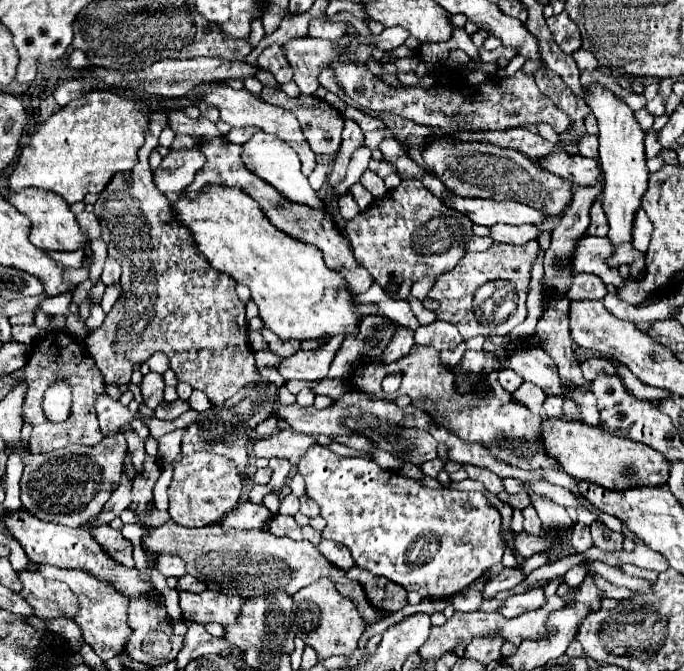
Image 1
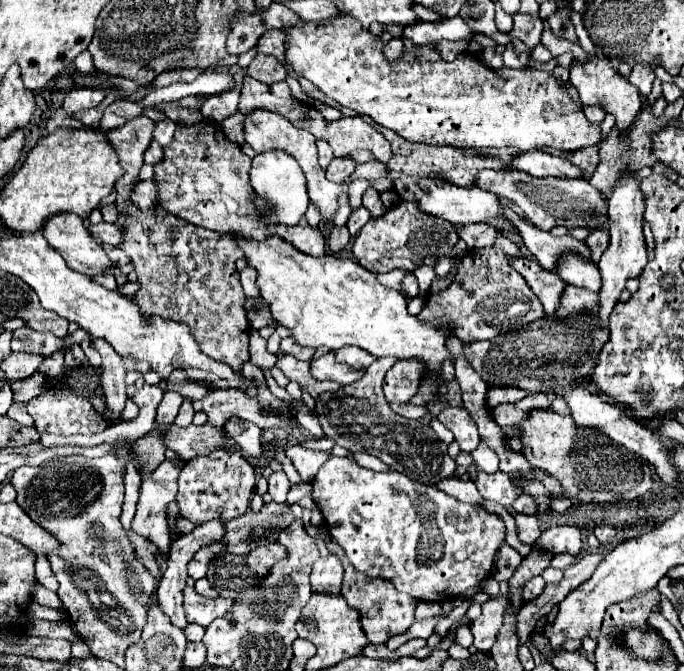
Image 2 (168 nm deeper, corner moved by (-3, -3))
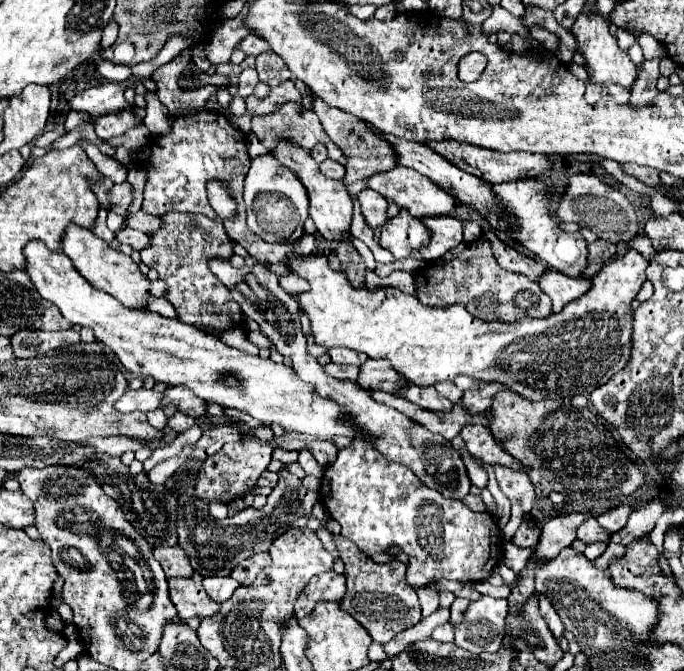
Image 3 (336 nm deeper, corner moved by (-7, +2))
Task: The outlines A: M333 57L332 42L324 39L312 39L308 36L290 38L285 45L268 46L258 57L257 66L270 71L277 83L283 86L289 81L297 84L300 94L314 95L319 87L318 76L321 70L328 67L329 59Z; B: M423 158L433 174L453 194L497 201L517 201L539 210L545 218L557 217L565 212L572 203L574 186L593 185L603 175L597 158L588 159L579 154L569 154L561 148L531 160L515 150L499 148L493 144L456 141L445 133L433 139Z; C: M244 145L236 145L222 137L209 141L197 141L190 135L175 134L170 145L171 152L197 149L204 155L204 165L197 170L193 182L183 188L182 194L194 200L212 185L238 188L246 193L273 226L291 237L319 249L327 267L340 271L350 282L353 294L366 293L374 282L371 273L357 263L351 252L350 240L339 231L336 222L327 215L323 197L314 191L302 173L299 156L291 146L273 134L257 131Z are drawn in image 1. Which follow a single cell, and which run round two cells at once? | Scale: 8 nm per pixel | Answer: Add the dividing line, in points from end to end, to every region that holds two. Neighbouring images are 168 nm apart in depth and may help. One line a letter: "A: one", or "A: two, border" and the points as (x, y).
A: two, border (282, 46), (283, 55), (291, 70), (292, 80)
B: two, border (536, 160), (535, 162), (540, 168), (563, 176), (574, 185)
C: two, border (242, 146), (241, 160), (251, 173), (292, 203), (323, 210)

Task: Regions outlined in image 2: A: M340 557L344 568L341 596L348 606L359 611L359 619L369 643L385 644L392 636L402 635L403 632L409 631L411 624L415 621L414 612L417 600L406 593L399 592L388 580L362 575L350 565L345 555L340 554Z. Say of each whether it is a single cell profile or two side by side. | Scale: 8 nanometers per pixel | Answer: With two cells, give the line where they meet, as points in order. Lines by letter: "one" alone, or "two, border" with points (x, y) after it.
A: one

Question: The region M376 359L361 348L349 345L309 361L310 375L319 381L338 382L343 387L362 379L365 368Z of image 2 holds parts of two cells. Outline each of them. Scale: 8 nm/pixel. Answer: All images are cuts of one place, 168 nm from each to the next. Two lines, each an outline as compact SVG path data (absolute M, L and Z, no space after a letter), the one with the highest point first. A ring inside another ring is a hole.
M352 345L339 348L339 350L335 351L335 360L358 370L365 370L365 368L368 368L376 359L377 357L374 357L374 355L370 355L361 350L361 348Z
M335 351L309 361L310 375L319 381L334 381L343 386L362 379L365 370L358 370L335 360Z

